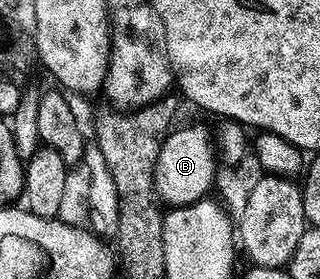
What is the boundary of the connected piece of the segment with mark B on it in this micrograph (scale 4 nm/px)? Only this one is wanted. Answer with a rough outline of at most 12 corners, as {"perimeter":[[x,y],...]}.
{"perimeter":[[199,123],[161,142],[158,197],[174,208],[202,200],[218,169]]}

